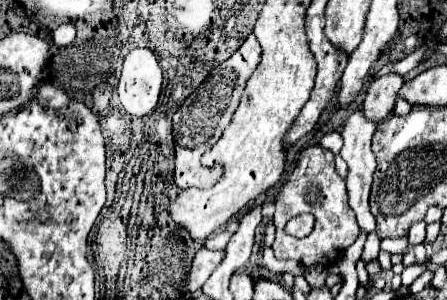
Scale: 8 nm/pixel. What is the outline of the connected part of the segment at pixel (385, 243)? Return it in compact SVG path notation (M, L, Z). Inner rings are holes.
M383 239L381 249L389 253L401 253L403 249L407 249L407 239Z

